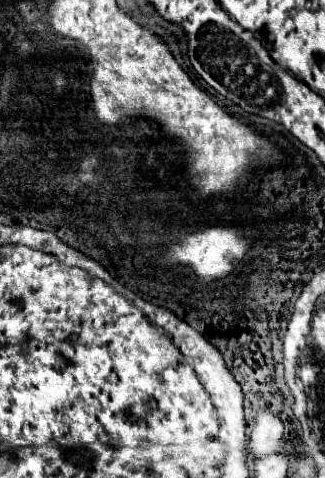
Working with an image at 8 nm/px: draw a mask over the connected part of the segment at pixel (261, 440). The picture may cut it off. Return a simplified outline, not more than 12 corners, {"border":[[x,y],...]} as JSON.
{"border":[[261,409],[247,451],[251,459],[281,451],[283,421]]}

